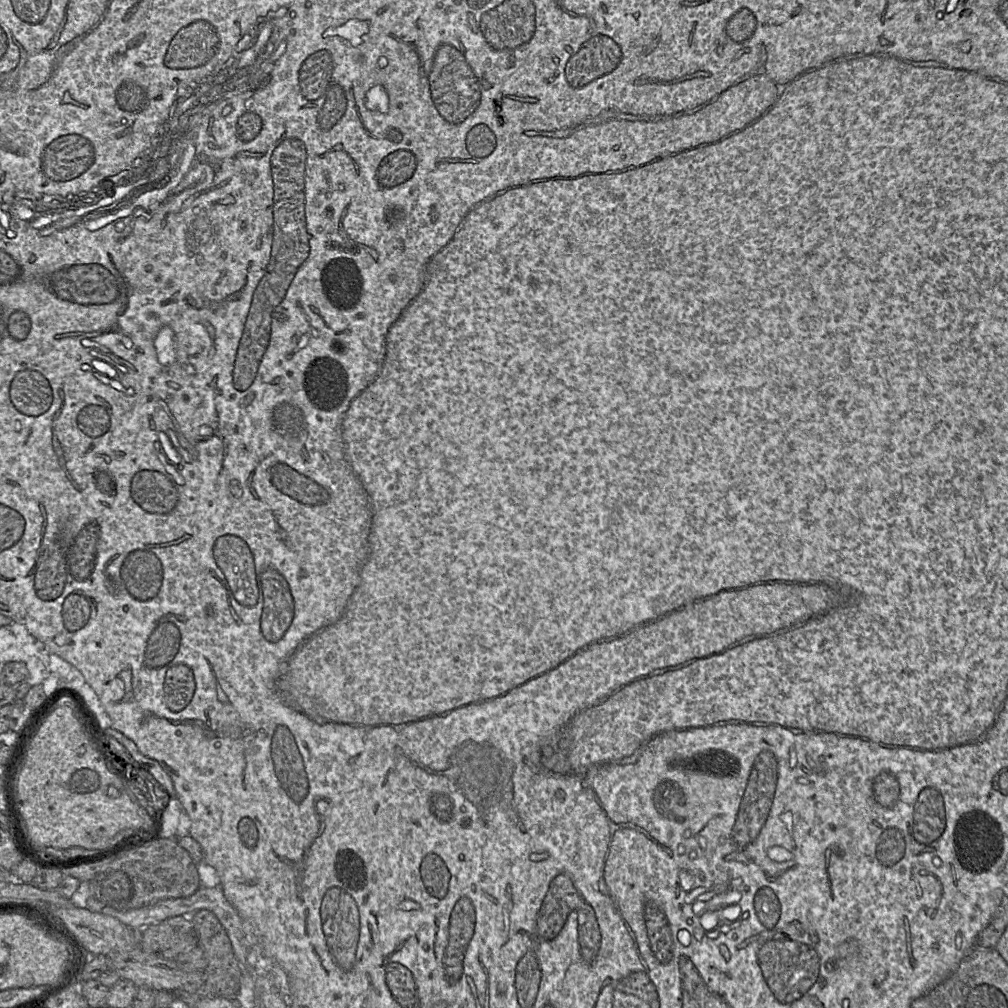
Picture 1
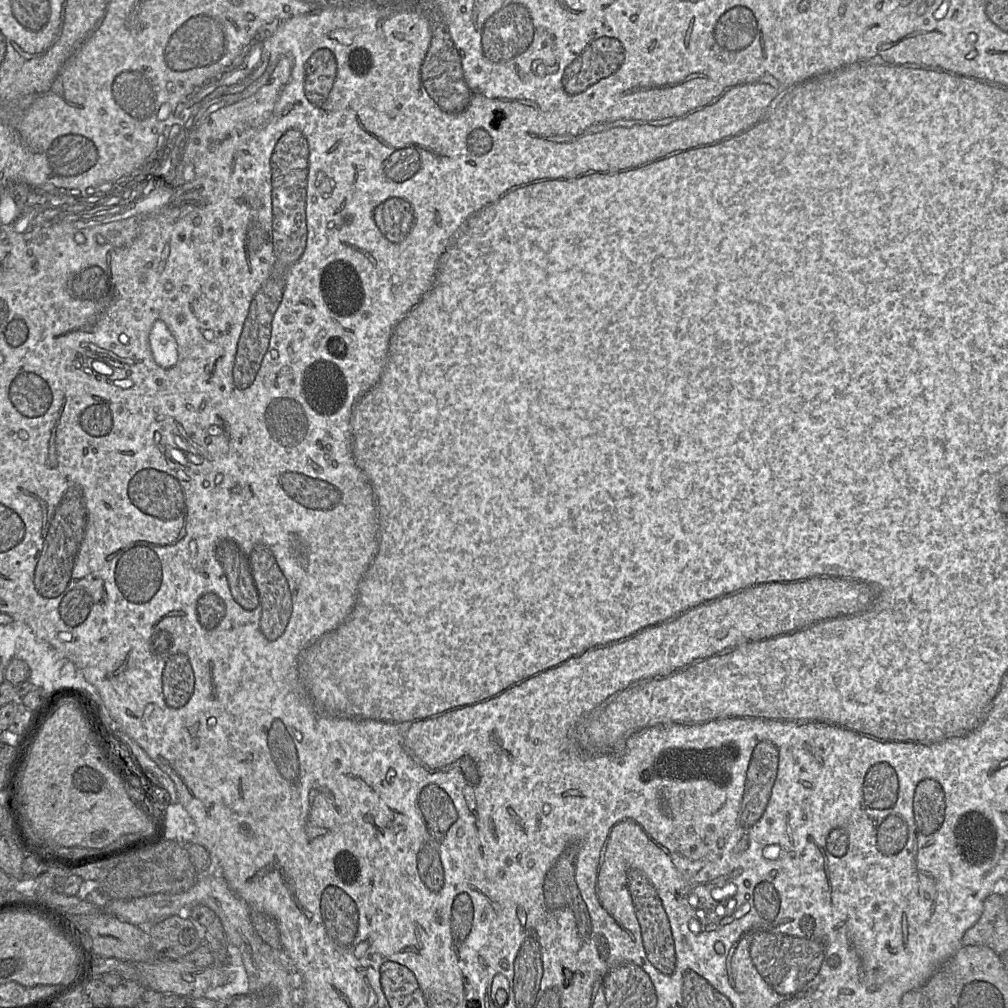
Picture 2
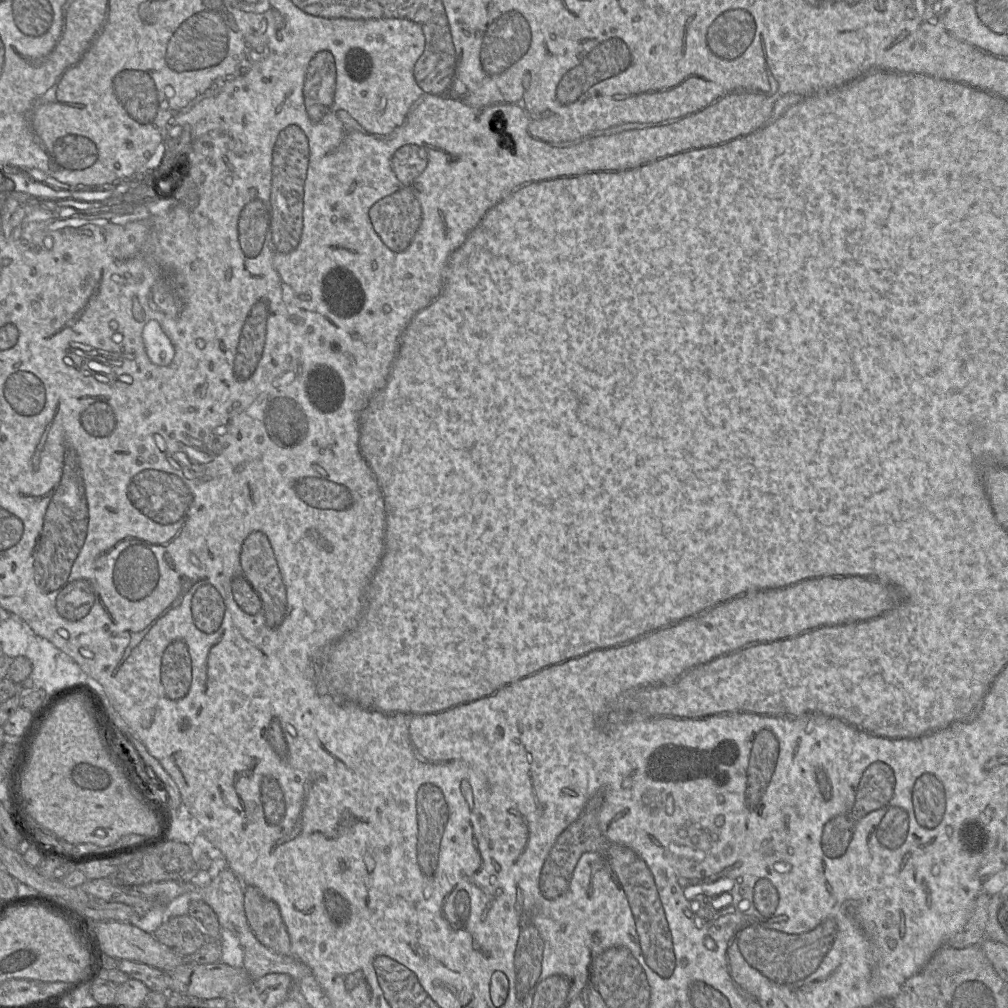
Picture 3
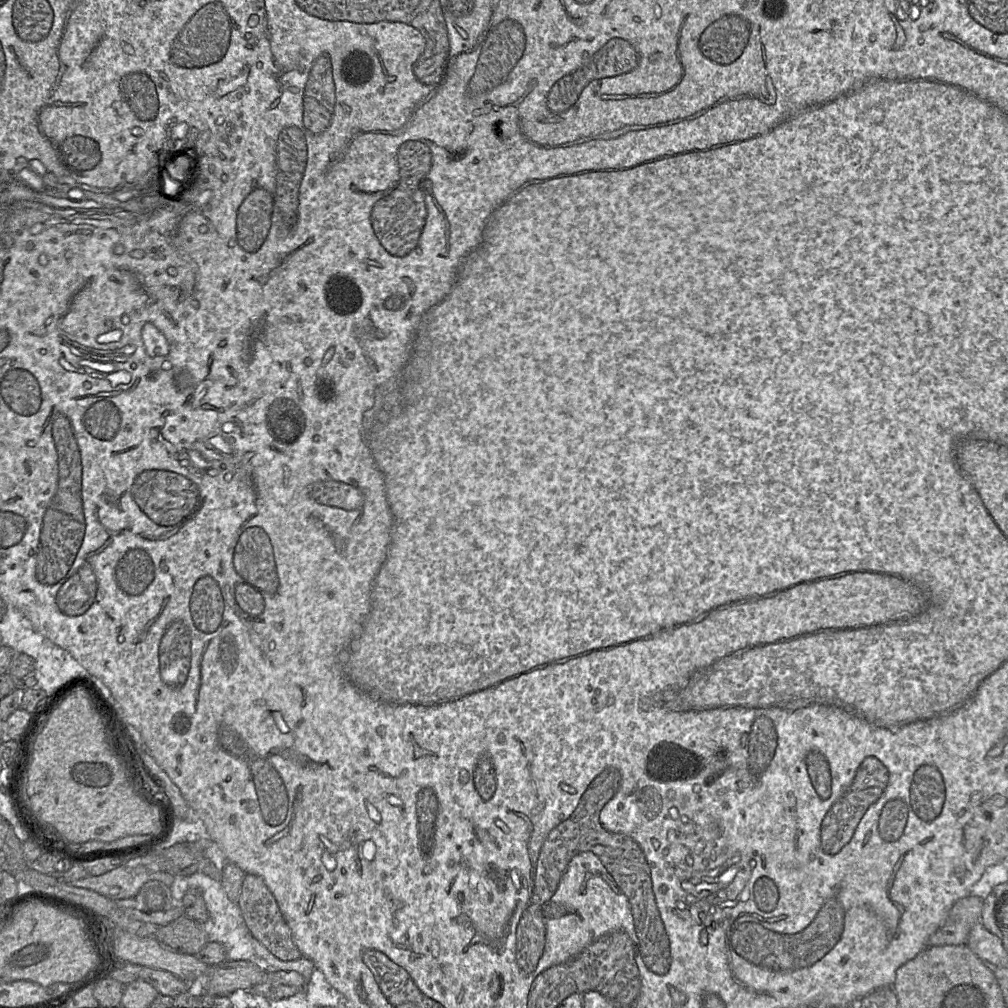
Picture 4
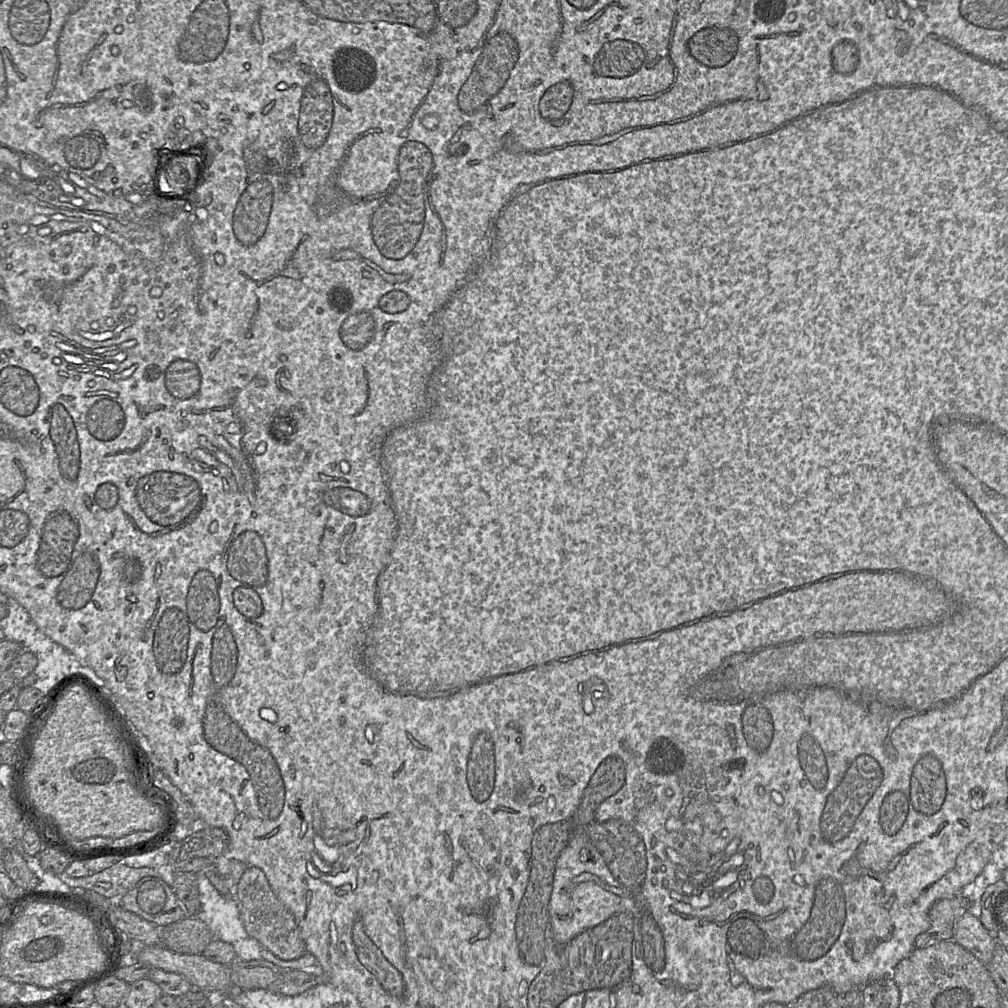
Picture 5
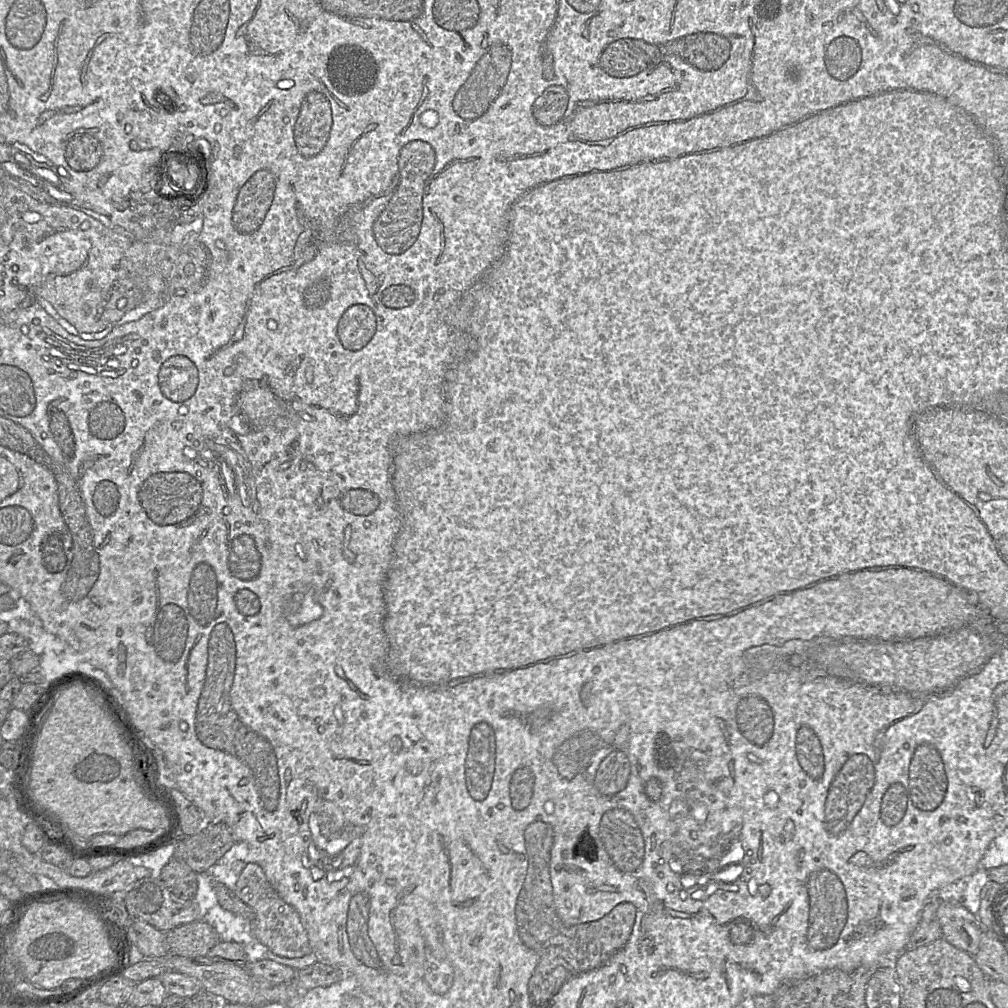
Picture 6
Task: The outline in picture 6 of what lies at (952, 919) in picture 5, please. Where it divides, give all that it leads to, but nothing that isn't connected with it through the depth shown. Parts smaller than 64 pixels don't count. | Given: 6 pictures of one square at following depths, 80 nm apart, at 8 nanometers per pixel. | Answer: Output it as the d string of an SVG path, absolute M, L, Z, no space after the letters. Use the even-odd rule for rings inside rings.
M931 897L925 904L920 922L910 936L905 950L914 950L942 938L943 932L937 917L941 904L939 898Z

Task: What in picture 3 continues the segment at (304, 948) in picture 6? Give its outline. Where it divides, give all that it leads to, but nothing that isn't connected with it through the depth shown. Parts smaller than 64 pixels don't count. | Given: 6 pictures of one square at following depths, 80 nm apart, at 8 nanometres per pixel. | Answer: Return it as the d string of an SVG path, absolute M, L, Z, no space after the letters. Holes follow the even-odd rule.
M244 886L244 909L252 932L263 945L280 955L292 955L290 937L275 902L264 897L254 886Z

